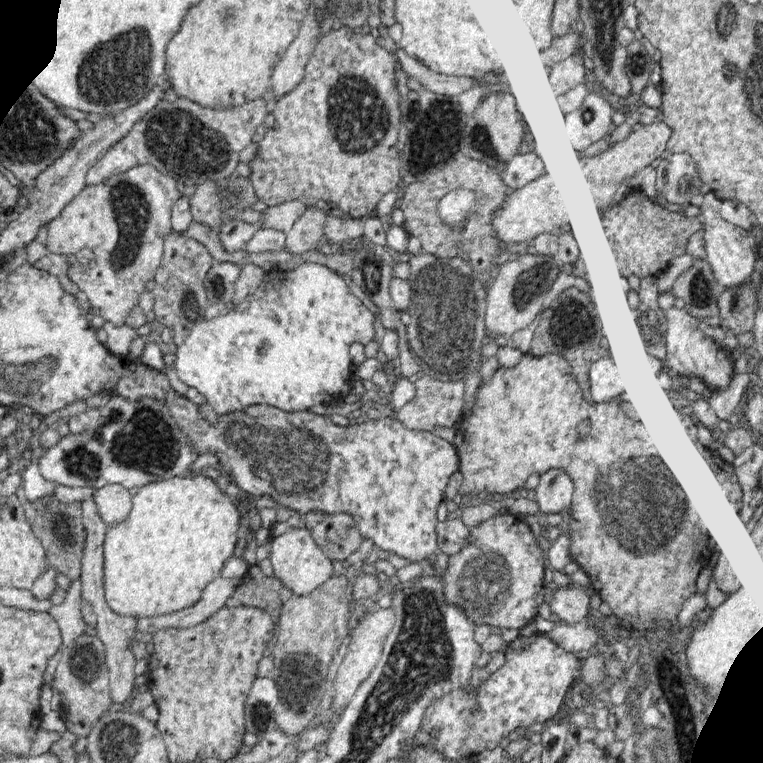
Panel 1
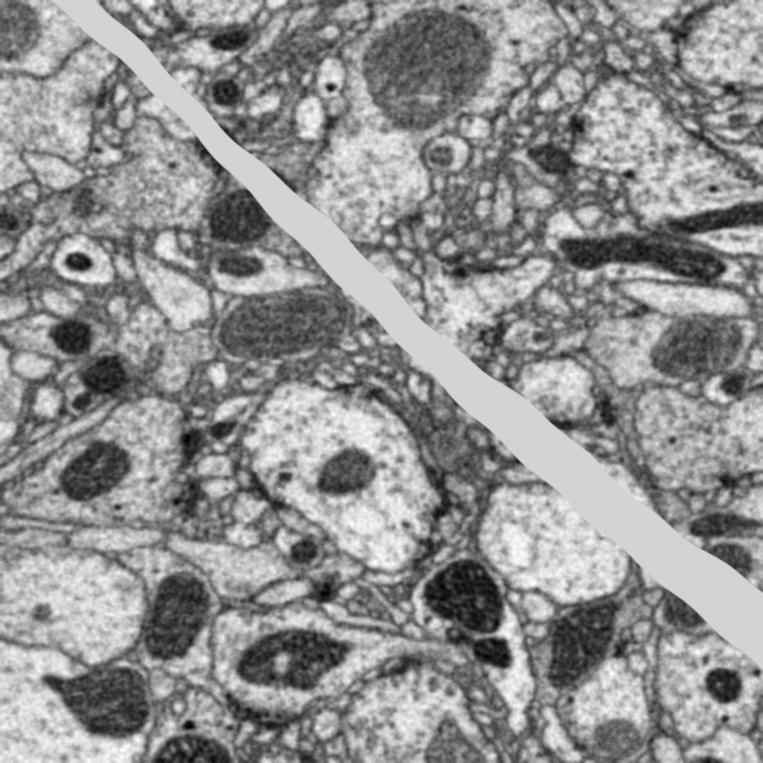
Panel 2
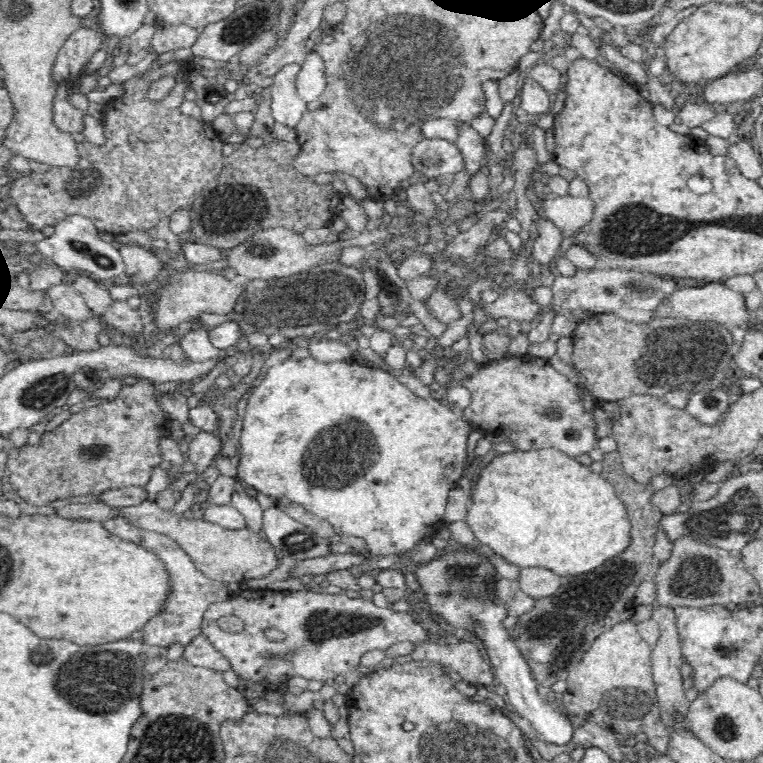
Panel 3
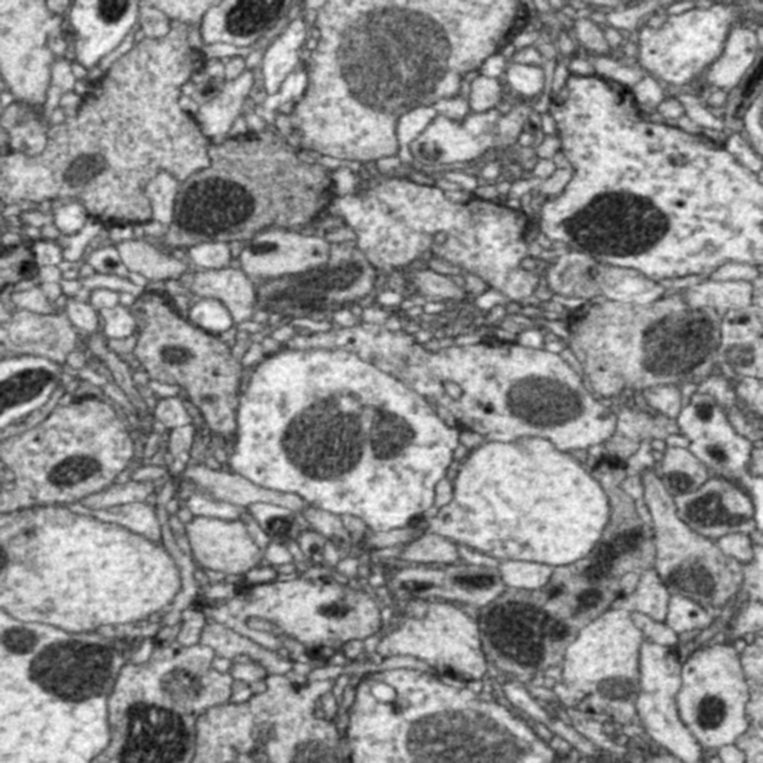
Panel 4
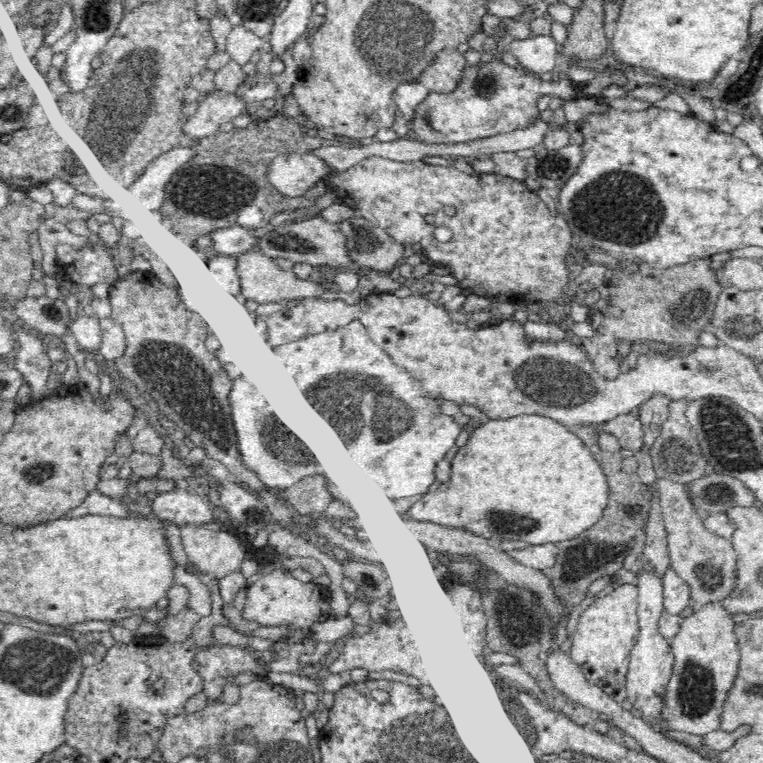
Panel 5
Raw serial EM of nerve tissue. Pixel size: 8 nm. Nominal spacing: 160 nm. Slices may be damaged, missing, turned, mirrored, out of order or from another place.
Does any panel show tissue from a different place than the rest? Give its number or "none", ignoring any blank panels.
none

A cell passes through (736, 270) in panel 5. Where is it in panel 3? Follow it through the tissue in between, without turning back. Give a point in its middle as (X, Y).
(713, 302)

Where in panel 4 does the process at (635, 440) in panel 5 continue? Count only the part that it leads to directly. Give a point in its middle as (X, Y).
(693, 566)

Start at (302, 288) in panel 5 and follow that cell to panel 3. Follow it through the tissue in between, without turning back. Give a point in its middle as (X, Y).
(189, 293)

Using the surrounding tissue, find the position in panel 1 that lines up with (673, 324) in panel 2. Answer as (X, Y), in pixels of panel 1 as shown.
(338, 664)

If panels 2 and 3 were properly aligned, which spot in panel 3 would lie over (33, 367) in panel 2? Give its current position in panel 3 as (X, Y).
(41, 358)

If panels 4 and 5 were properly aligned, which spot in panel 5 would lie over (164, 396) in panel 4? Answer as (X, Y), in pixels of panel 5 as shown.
(151, 405)

